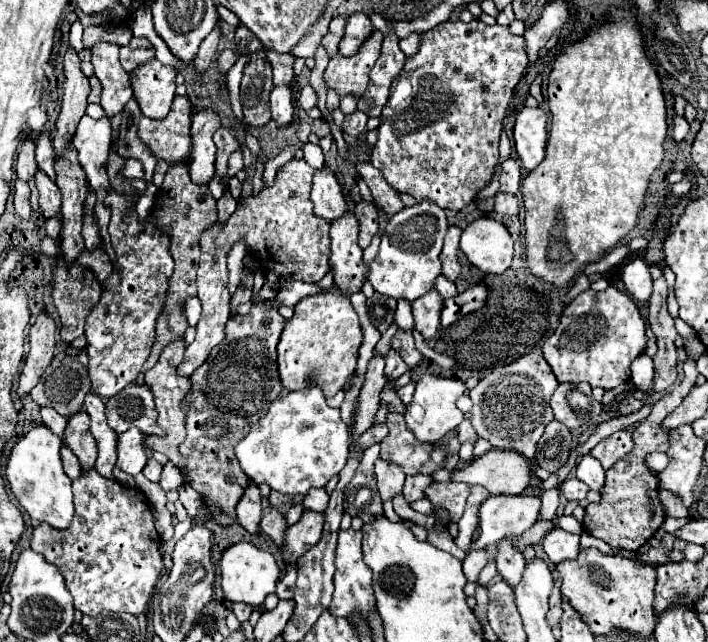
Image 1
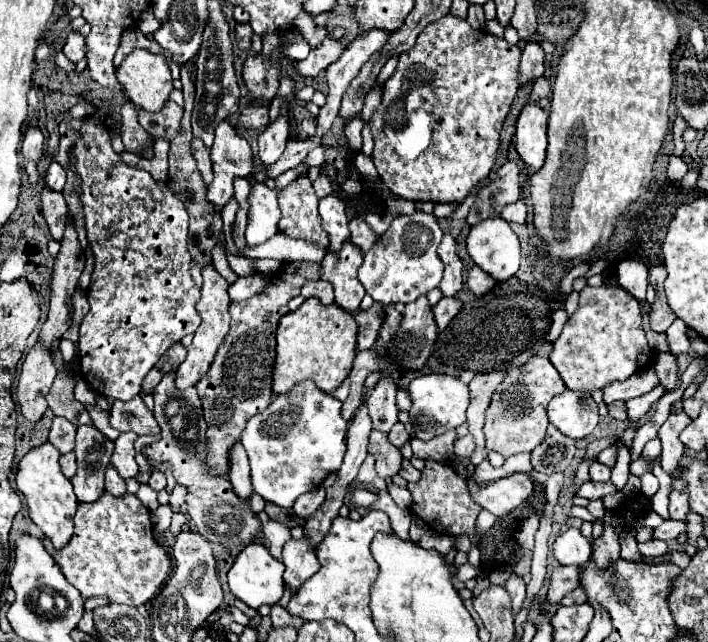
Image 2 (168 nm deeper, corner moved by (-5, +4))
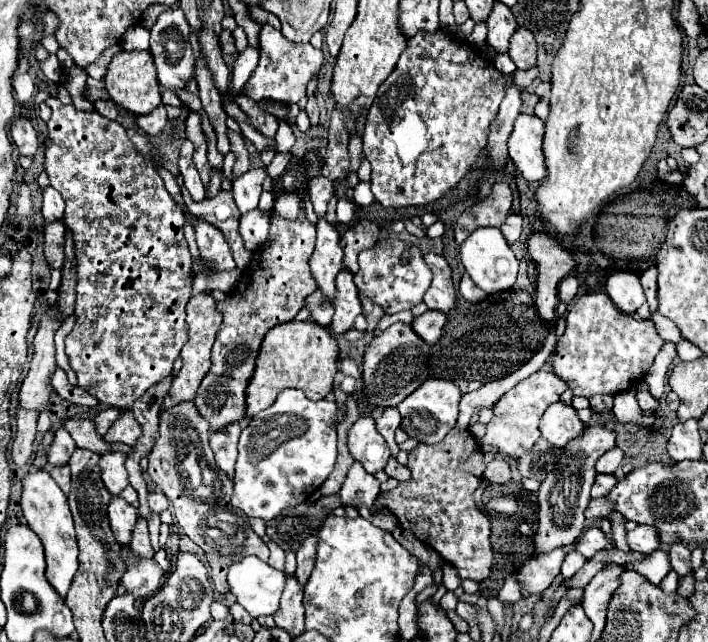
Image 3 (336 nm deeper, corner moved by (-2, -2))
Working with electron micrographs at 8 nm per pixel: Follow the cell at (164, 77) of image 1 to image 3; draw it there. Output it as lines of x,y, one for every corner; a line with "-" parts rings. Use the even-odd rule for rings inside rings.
119,51
105,73
105,89
109,97
125,111
133,115
145,115
161,105
161,89
157,85
157,73
153,69
153,55
149,51

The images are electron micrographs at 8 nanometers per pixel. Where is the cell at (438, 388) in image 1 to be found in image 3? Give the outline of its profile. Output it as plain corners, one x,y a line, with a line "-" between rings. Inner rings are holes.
428,378
417,391
413,391
409,397
405,397
397,409
401,413
401,429
419,443
439,443
445,439
445,435
453,429
459,413
459,399
461,391
455,382
446,379

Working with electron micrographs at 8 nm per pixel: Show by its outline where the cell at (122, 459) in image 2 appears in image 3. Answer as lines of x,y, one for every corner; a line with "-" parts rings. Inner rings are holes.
113,451
99,459
99,471
103,485
111,495
119,495
127,485
127,473
125,473
125,453

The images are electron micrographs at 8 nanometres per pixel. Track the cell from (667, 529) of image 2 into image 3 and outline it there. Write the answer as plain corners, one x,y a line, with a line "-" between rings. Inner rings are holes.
639,525
637,529
627,531
627,543
631,551
639,551
639,553
653,553
653,549
661,545
657,541
657,533
653,533
649,525

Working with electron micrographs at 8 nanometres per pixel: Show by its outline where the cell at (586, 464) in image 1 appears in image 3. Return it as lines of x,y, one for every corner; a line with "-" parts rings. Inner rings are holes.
597,475
593,489
591,489
591,497
605,497
613,489
615,483
617,483
615,475

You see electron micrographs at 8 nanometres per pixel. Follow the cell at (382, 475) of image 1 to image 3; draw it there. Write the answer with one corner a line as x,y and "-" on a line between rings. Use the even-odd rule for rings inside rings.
359,417
347,429
347,447
355,461
359,461
367,473
381,471
385,461
391,457
385,439
377,433
375,421
371,417

